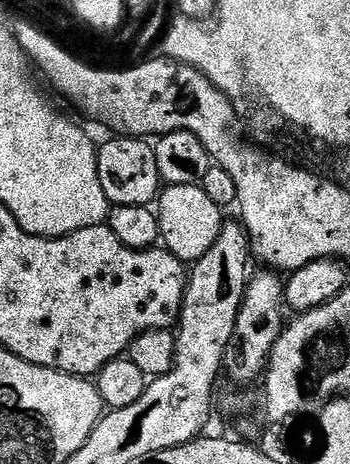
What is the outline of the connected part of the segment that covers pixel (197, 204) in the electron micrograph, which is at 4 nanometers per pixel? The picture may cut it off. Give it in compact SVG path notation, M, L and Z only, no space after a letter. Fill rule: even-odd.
M169 184L158 197L160 240L163 247L174 254L186 266L191 266L214 246L218 234L226 222L225 213L206 195L198 184Z

